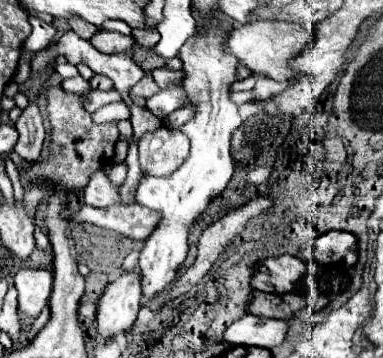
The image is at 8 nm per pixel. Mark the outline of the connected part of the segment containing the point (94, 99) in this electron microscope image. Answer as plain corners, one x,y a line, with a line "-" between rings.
115,88
110,91
101,91
96,89
92,90
92,92
90,92
86,97
84,108
86,108
88,112
94,113
102,106
120,100
122,100
122,96

